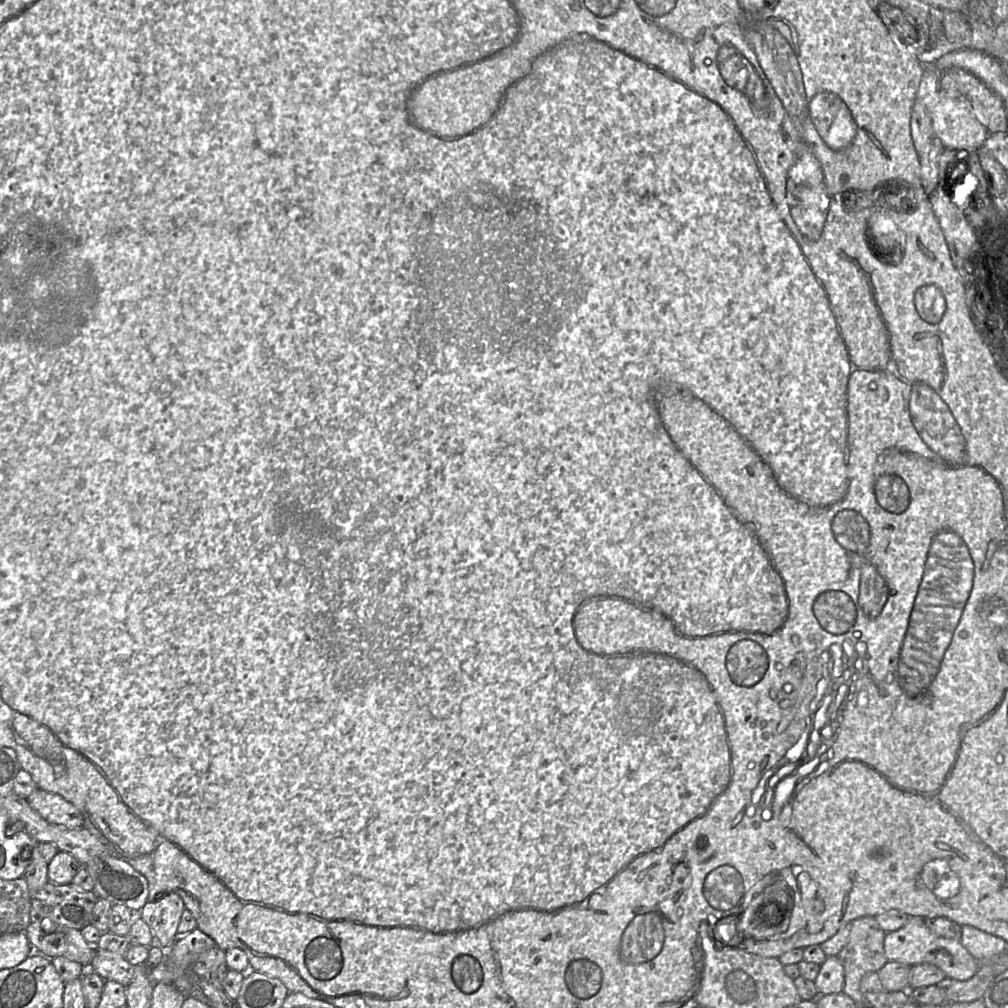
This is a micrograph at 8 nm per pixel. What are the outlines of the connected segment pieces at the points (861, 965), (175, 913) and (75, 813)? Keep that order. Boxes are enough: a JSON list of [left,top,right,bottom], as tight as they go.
[[837,917,888,1005],[138,893,185,949],[26,787,84,829]]

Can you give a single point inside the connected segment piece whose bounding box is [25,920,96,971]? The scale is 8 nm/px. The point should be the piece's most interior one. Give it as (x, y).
(52, 941)

